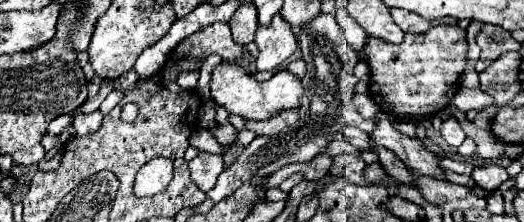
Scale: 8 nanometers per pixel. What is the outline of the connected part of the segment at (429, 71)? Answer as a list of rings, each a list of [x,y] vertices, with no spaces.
[[[439,25],[429,29],[427,33],[421,35],[405,35],[401,45],[393,45],[387,41],[379,41],[375,37],[367,37],[365,53],[361,55],[369,67],[371,67],[371,79],[369,79],[369,93],[379,105],[379,109],[387,115],[397,115],[397,117],[431,117],[439,111],[443,111],[453,95],[459,89],[459,75],[465,69],[467,63],[467,41],[465,41],[465,31],[459,25]]]

